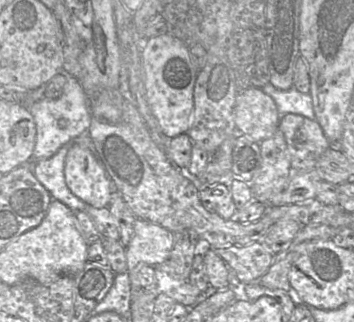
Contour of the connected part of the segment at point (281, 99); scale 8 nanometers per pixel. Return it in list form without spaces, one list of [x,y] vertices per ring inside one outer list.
[[[268,83],[263,91],[275,102],[281,115],[296,114],[317,121],[310,94],[304,94],[292,87],[289,90],[280,90]]]

